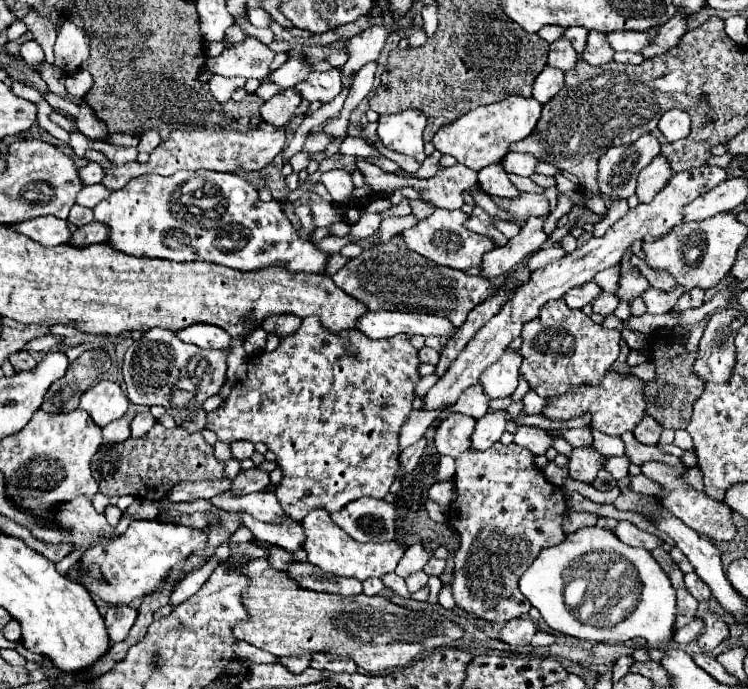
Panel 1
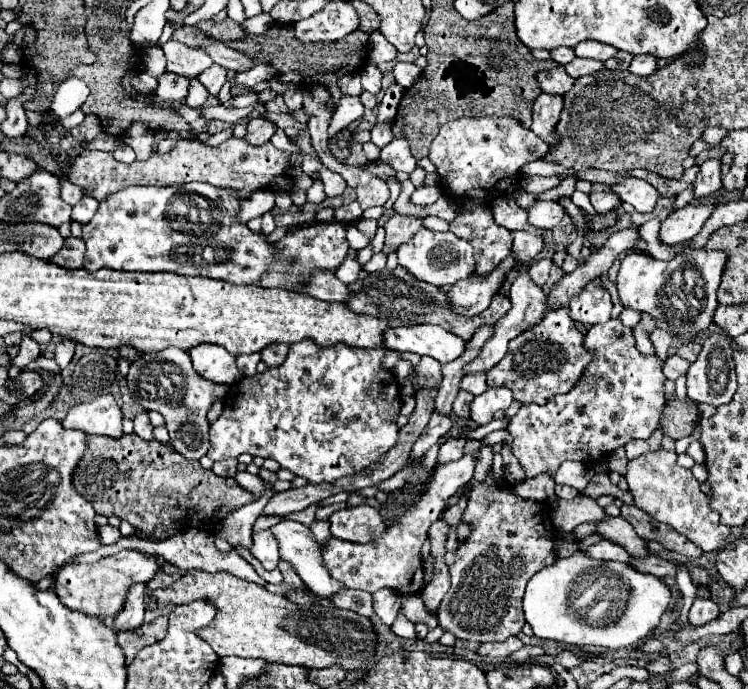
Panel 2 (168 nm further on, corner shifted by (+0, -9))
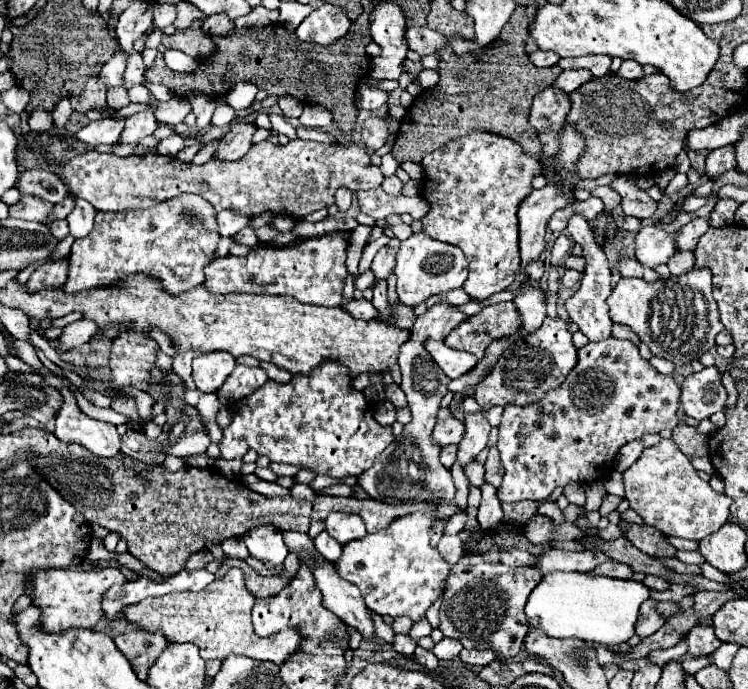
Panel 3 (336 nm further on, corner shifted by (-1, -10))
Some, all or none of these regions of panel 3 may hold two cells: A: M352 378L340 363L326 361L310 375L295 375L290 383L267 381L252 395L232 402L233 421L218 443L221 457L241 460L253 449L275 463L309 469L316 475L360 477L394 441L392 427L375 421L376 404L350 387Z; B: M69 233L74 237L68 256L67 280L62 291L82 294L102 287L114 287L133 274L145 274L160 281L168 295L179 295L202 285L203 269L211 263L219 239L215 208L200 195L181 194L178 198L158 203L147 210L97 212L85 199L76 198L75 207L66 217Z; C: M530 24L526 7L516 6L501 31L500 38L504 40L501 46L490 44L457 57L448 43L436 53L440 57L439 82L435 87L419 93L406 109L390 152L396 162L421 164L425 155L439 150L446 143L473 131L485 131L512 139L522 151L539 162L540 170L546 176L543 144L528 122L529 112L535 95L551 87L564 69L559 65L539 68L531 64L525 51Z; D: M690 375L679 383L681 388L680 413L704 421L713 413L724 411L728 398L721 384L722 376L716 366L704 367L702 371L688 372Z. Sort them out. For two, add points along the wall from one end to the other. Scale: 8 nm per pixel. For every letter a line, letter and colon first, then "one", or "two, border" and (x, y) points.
A: one
B: two, border (98, 212), (94, 216), (93, 226), (90, 231), (86, 235), (75, 239)
C: one
D: one

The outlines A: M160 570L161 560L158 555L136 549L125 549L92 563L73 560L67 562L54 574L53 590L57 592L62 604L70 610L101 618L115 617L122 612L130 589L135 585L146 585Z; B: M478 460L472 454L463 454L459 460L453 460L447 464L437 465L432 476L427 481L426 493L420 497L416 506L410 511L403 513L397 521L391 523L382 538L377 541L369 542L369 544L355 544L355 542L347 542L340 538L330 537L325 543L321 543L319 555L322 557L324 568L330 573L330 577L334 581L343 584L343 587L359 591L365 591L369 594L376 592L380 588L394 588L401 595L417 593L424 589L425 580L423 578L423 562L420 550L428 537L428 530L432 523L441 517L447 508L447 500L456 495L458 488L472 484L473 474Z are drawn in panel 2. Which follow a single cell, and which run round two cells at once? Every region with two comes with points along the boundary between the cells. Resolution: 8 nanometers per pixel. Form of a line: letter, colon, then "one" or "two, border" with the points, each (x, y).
A: one
B: one

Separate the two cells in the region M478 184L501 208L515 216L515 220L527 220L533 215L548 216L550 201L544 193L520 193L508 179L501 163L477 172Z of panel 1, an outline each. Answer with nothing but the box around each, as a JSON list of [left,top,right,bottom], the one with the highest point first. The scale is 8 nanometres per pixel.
[[477,163,520,198],[491,193,550,220]]

